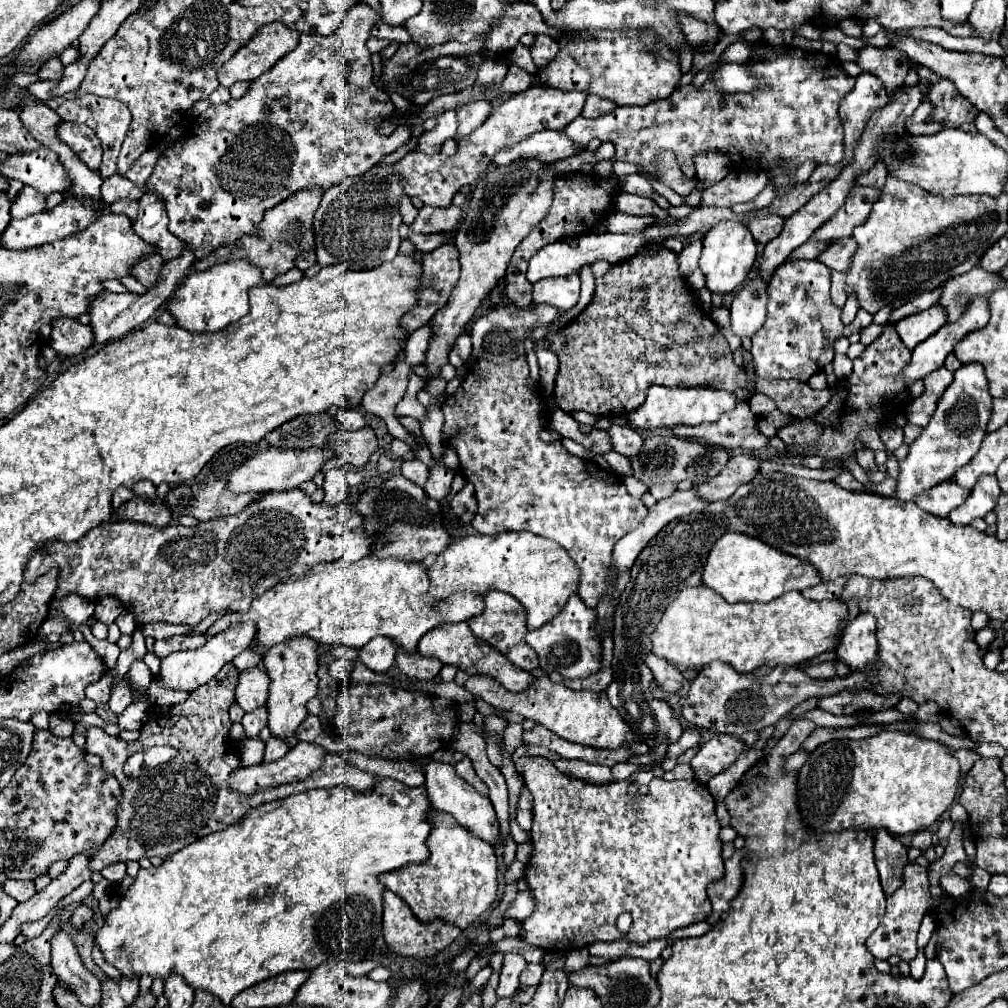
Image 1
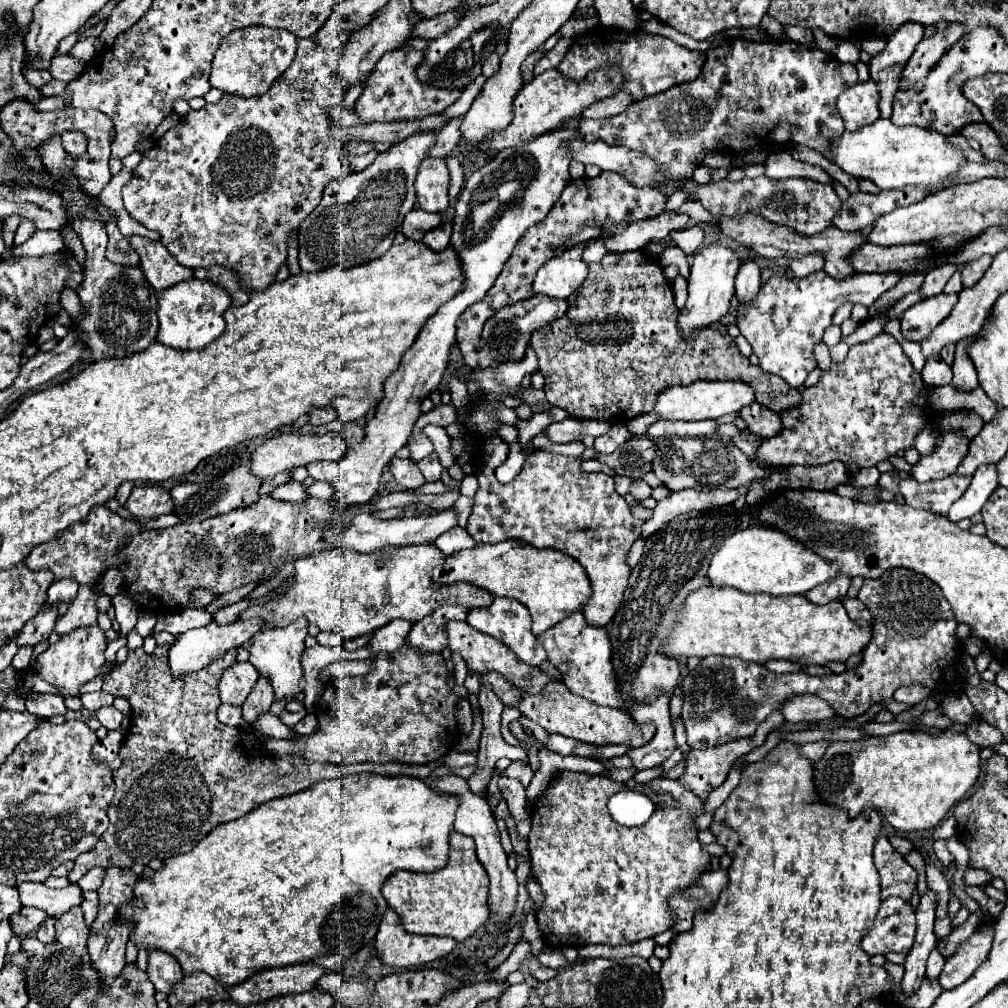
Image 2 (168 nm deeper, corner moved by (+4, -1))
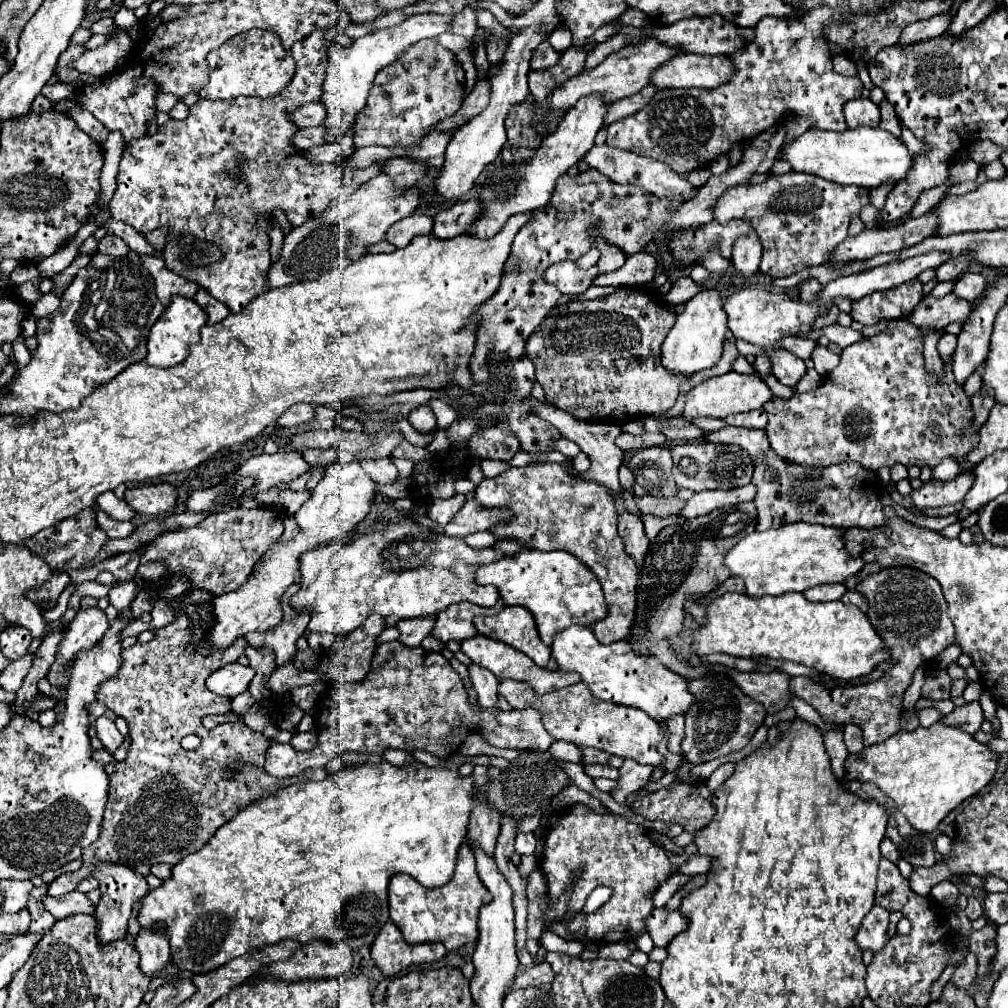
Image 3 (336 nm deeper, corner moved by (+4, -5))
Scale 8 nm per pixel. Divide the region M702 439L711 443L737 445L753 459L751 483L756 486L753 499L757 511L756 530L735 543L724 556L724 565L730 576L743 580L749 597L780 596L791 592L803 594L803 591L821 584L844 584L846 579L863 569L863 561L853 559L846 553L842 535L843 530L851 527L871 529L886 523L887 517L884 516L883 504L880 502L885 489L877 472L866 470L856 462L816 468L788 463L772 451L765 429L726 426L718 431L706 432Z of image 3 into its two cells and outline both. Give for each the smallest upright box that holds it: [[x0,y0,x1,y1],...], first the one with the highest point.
[[702,426,887,532],[724,522,863,597]]

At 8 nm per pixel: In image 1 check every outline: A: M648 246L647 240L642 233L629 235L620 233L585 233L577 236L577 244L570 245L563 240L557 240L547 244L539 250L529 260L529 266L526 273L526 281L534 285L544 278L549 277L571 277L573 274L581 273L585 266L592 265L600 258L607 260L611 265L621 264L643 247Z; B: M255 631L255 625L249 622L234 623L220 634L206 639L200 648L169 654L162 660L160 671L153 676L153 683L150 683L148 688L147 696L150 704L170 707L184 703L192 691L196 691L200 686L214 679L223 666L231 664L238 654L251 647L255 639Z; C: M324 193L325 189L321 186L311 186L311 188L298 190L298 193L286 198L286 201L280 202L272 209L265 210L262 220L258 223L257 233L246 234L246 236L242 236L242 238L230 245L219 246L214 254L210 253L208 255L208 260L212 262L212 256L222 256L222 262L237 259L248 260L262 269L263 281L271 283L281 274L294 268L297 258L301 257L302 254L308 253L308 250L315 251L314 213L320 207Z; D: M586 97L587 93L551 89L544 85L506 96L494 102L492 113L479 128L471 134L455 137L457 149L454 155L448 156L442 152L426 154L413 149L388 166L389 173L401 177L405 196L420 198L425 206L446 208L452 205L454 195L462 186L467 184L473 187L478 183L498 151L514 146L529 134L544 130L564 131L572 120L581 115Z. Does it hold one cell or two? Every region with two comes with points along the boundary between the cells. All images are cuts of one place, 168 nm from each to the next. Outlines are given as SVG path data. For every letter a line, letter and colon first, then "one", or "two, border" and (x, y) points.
A: one
B: two, border (153, 681), (156, 681), (163, 688), (186, 690), (189, 693)
C: one
D: one

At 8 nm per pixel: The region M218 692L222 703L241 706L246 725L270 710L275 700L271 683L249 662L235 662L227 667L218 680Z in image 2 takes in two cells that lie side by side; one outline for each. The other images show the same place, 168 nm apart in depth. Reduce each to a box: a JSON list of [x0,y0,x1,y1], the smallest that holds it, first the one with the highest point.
[[218,662,259,706],[241,675,275,725]]

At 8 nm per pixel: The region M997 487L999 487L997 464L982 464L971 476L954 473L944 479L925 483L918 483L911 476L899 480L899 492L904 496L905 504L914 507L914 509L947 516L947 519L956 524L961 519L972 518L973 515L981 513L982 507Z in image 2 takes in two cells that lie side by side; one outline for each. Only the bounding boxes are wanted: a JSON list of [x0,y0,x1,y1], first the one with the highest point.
[[947,464,999,524],[899,473,971,516]]

